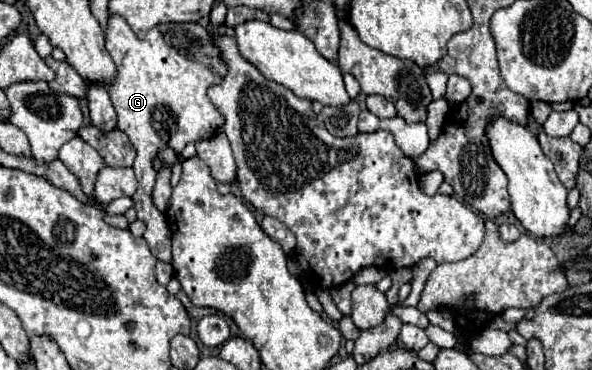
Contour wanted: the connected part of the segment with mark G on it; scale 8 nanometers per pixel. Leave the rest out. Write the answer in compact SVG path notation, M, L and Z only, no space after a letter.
M109 16L105 36L107 52L117 66L115 82L107 86L117 110L117 128L127 134L137 150L133 170L139 188L131 200L137 218L147 224L143 238L147 240L149 250L155 258L171 262L171 230L165 216L151 202L151 190L155 186L153 162L163 148L171 146L181 152L187 142L211 138L211 134L223 126L223 114L209 100L207 88L225 78L227 64L221 58L221 50L215 46L213 34L199 22L159 24L147 32L145 40L139 40L123 18Z

